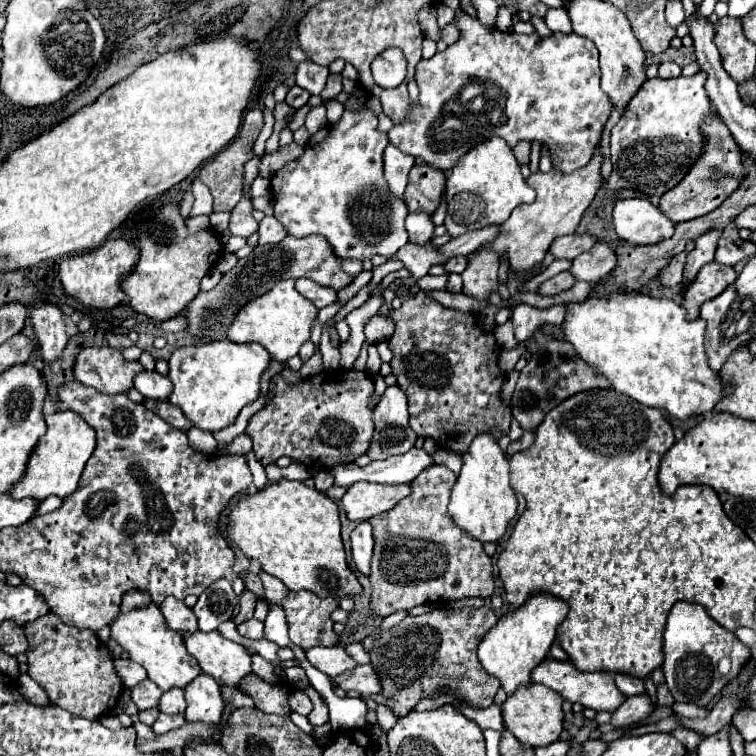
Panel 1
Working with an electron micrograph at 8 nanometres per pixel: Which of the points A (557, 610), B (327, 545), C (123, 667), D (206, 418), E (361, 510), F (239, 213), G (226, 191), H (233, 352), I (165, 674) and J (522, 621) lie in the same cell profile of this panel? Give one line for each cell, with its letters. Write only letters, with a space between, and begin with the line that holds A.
A J
B
C
D H
E
F
G
I

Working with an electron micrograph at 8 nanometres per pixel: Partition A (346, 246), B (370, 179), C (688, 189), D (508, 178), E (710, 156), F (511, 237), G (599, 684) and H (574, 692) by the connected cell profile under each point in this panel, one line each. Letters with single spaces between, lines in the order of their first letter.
A B
C E
D
F
G H

